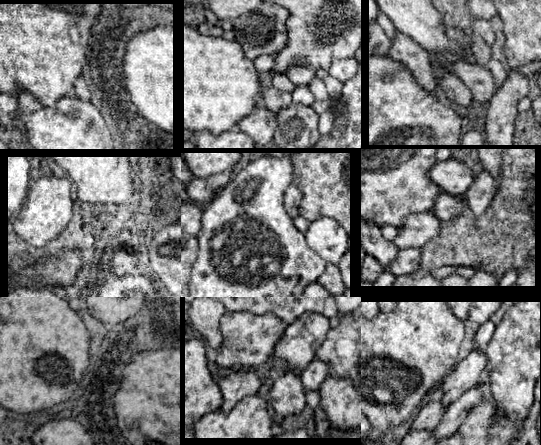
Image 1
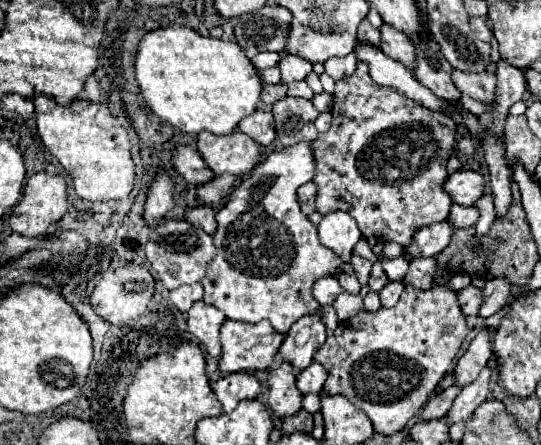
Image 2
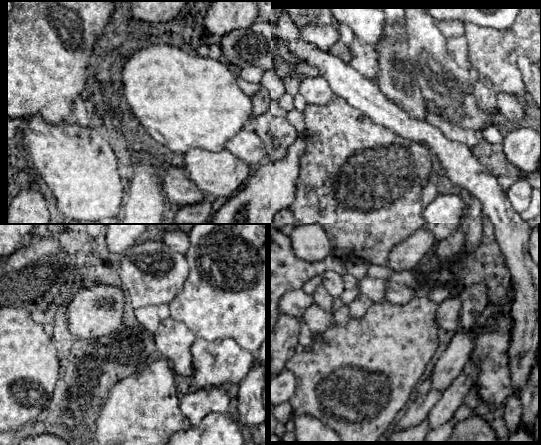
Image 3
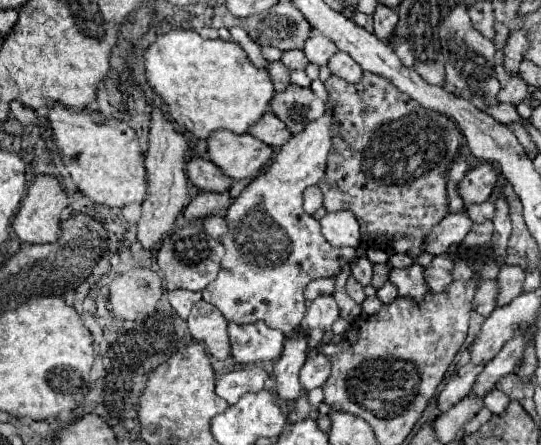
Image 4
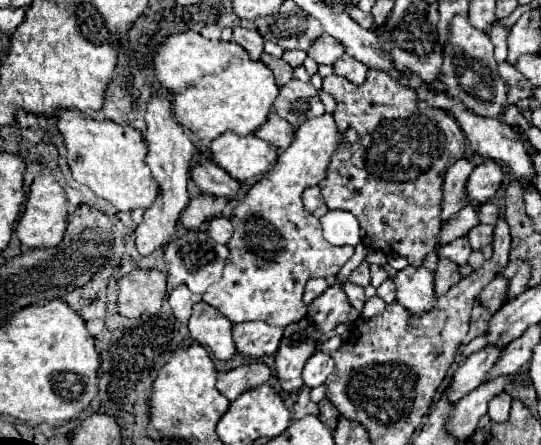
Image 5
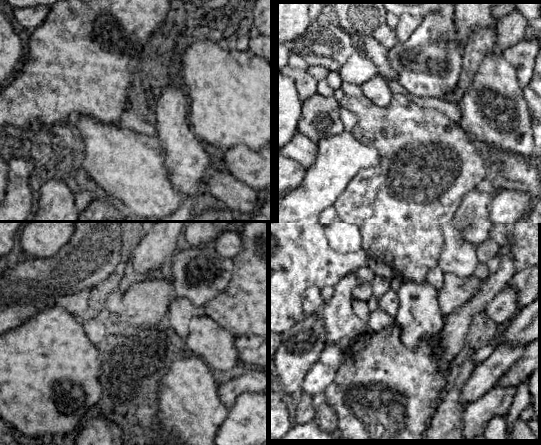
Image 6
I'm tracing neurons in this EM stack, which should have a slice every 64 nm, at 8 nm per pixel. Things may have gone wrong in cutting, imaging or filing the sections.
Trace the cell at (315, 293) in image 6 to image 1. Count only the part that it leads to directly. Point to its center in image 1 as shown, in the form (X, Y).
(315, 295)

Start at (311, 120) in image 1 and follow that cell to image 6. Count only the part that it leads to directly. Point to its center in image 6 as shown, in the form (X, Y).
(321, 114)

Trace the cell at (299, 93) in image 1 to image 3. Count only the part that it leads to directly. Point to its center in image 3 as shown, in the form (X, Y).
(274, 109)

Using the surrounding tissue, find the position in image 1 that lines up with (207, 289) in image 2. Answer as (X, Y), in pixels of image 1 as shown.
(196, 293)

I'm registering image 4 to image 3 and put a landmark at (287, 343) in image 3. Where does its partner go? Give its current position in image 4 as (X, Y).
(317, 330)

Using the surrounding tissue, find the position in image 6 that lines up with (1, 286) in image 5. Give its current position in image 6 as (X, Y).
(1, 288)

